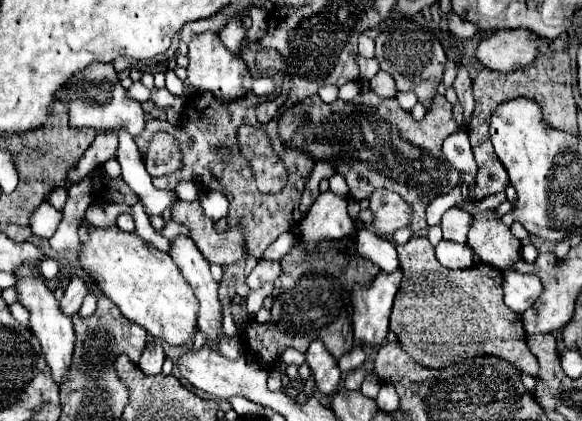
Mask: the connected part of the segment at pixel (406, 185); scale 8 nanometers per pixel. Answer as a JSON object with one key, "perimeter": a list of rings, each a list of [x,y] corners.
{"perimeter":[[[314,95],[286,109],[278,129],[284,143],[306,149],[316,161],[332,161],[336,169],[344,173],[354,199],[368,199],[380,187],[390,187],[402,195],[414,209],[414,219],[410,223],[412,231],[426,227],[426,207],[430,201],[450,193],[462,181],[462,173],[450,167],[450,163],[446,165],[442,153],[444,139],[460,129],[454,121],[452,105],[444,95],[436,95],[434,109],[430,109],[428,117],[422,121],[416,121],[404,111],[396,99],[376,97],[376,103],[364,105],[362,101],[344,103],[340,99],[324,103]]]}

